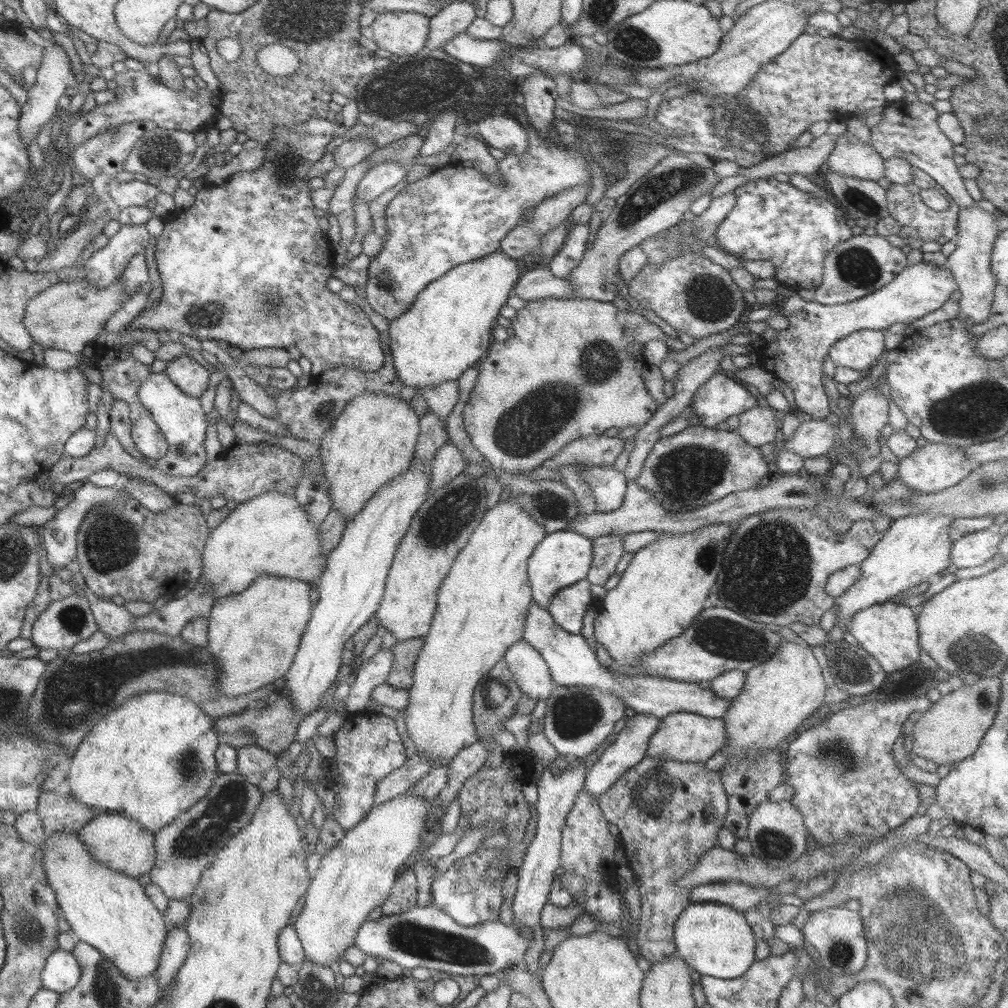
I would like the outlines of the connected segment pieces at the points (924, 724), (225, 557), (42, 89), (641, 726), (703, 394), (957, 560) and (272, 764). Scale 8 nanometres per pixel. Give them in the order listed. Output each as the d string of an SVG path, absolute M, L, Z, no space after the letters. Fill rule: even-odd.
M978 677L971 685L956 683L949 693L929 705L912 724L907 748L933 764L953 765L973 754L991 726L999 704L999 677Z
M263 492L237 504L234 510L210 530L202 549L199 579L213 591L213 602L239 593L261 575L315 580L324 569L318 528L293 496Z
M54 44L52 48L43 48L42 57L38 62L37 77L32 86L26 86L27 101L20 106L17 133L24 143L24 148L31 139L37 137L37 131L43 123L53 120L58 115L57 101L64 95L67 87L74 87L75 80L70 70L70 62L62 47Z
M635 713L633 717L625 718L624 727L617 733L613 742L608 744L603 752L598 755L595 763L590 764L589 769L585 771L585 780L583 780L585 791L594 797L598 797L615 782L615 779L646 757L647 742L653 736L653 732L657 730L659 721L660 719L657 717L643 713Z
M717 372L693 394L691 409L701 425L713 429L729 416L741 414L756 405L755 398L732 375Z
M995 527L961 535L951 544L949 561L957 569L982 565L994 557L1000 539Z
M257 746L236 749L234 772L258 788L261 794L277 789L276 755Z

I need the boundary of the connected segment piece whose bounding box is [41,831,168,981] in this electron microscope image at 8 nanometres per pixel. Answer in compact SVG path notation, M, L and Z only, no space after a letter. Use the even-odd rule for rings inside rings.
M48 833L41 848L45 882L55 894L60 917L80 943L97 950L126 980L153 975L167 928L163 914L151 904L137 879L97 863L77 833Z

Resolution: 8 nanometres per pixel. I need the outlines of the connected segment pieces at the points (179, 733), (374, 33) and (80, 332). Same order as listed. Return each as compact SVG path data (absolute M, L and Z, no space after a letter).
M145 691L125 699L92 725L73 751L63 789L73 799L91 807L95 815L123 813L139 827L155 834L177 815L205 796L217 775L214 752L218 738L212 719L197 703L173 692Z
M415 12L379 13L367 34L383 55L411 56L427 46L429 18Z
M121 276L102 290L89 285L83 278L53 283L26 303L23 308L23 326L33 343L43 348L65 350L81 357L83 347L97 338L106 320L128 298L128 294L124 294Z

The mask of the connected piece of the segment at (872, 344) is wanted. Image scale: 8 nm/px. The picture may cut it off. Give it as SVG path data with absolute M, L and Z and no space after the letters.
M857 330L837 339L827 356L835 367L847 367L851 370L867 372L877 362L883 352L883 334L878 330Z

